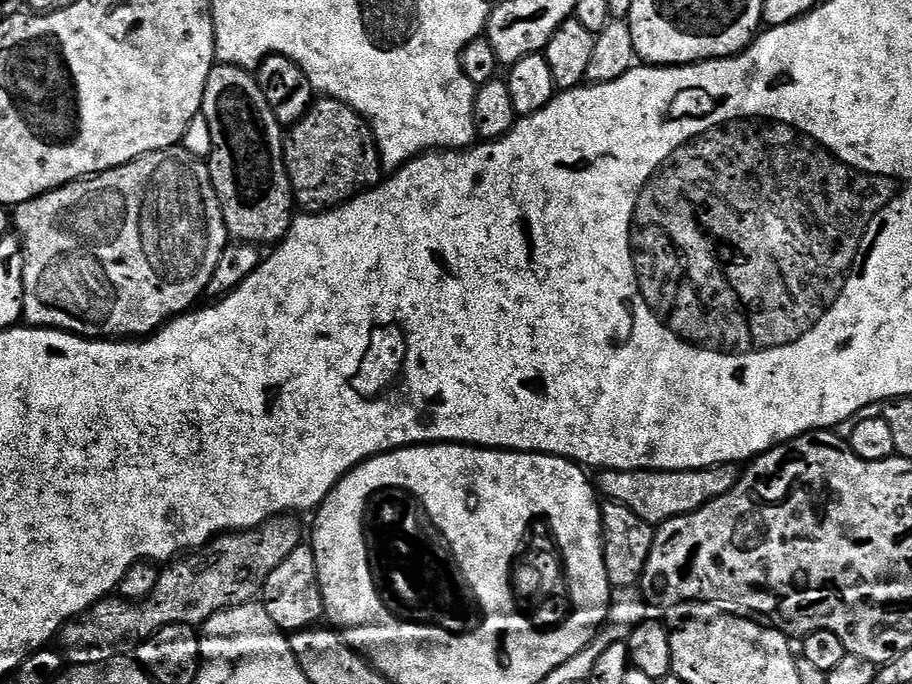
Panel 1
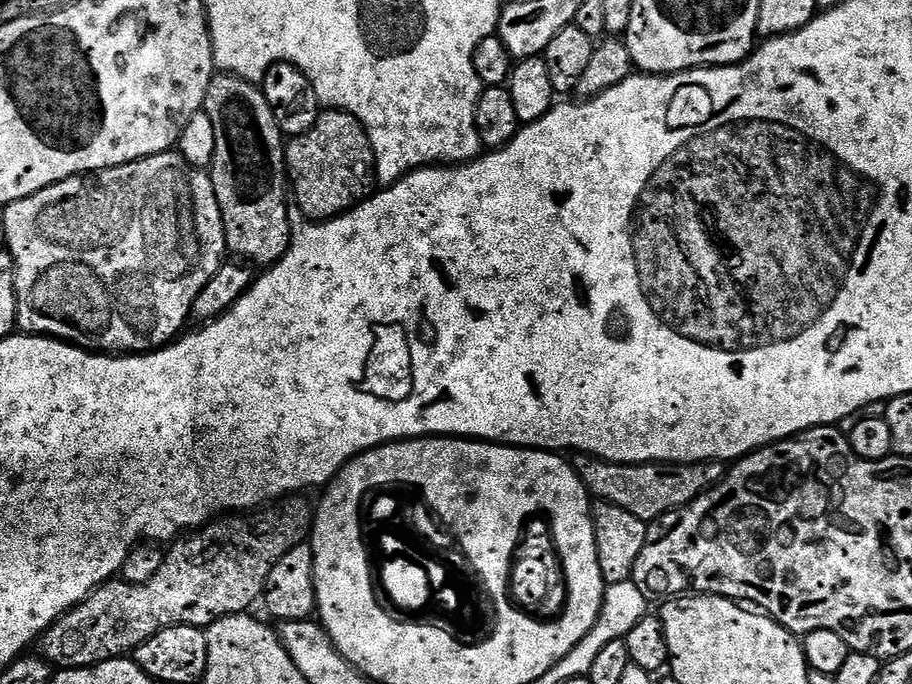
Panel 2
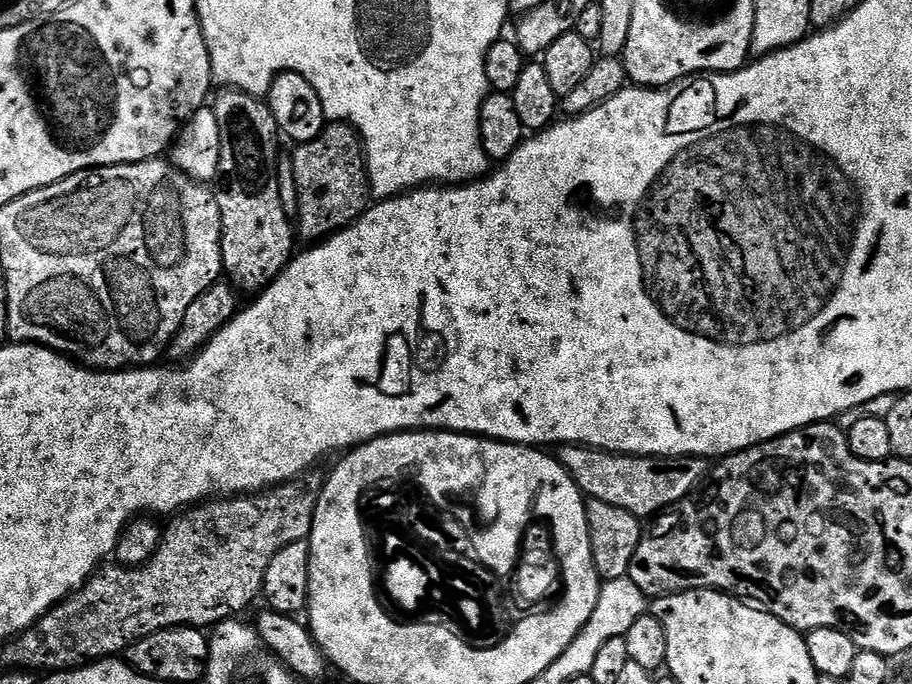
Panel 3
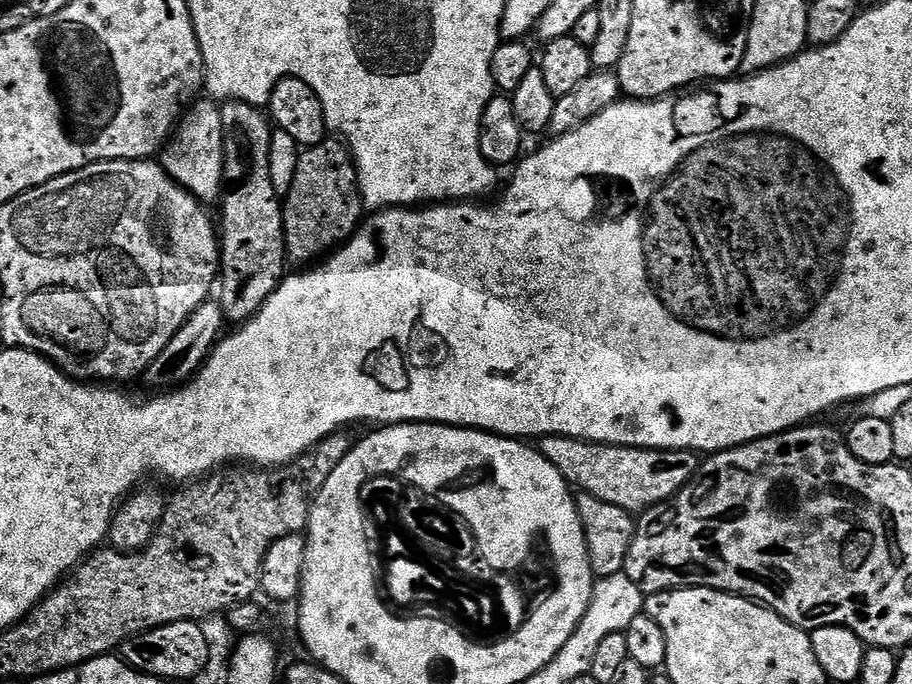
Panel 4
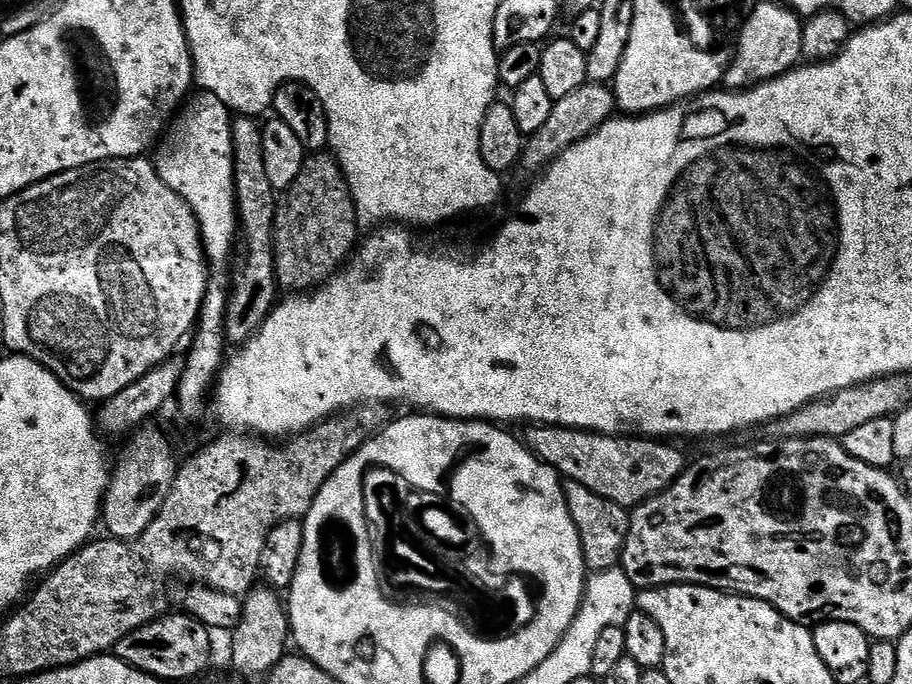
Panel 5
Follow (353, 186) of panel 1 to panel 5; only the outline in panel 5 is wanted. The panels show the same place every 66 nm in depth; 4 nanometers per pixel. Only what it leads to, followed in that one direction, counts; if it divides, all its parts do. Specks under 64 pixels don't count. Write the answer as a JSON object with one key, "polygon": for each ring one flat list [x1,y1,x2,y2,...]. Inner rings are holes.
{"polygon":[[331,151,305,155,304,165,290,187,283,189,274,222,277,285,287,293,308,292,327,283,351,257,362,229,342,166]]}

